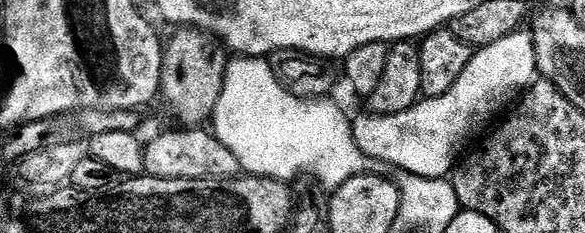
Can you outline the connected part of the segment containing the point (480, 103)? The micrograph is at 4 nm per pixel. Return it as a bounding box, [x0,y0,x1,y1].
[356,30,538,177]

